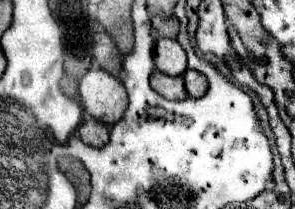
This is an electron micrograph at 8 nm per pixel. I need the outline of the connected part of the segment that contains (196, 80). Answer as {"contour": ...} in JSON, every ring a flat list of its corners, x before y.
{"contour":[[187,70,183,74,183,80,185,80,185,90,191,98,201,98,207,92,207,78,197,70]]}

